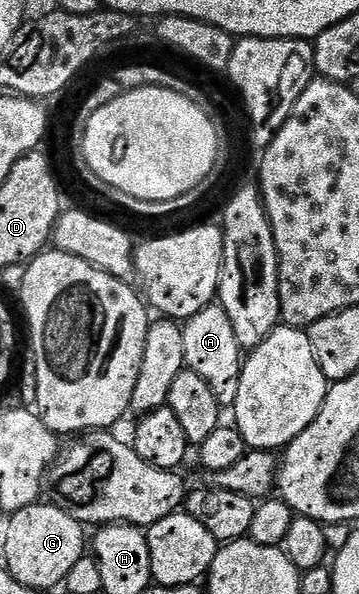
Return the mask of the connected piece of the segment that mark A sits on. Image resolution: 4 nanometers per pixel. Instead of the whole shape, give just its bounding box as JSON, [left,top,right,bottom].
[183,305,243,409]

